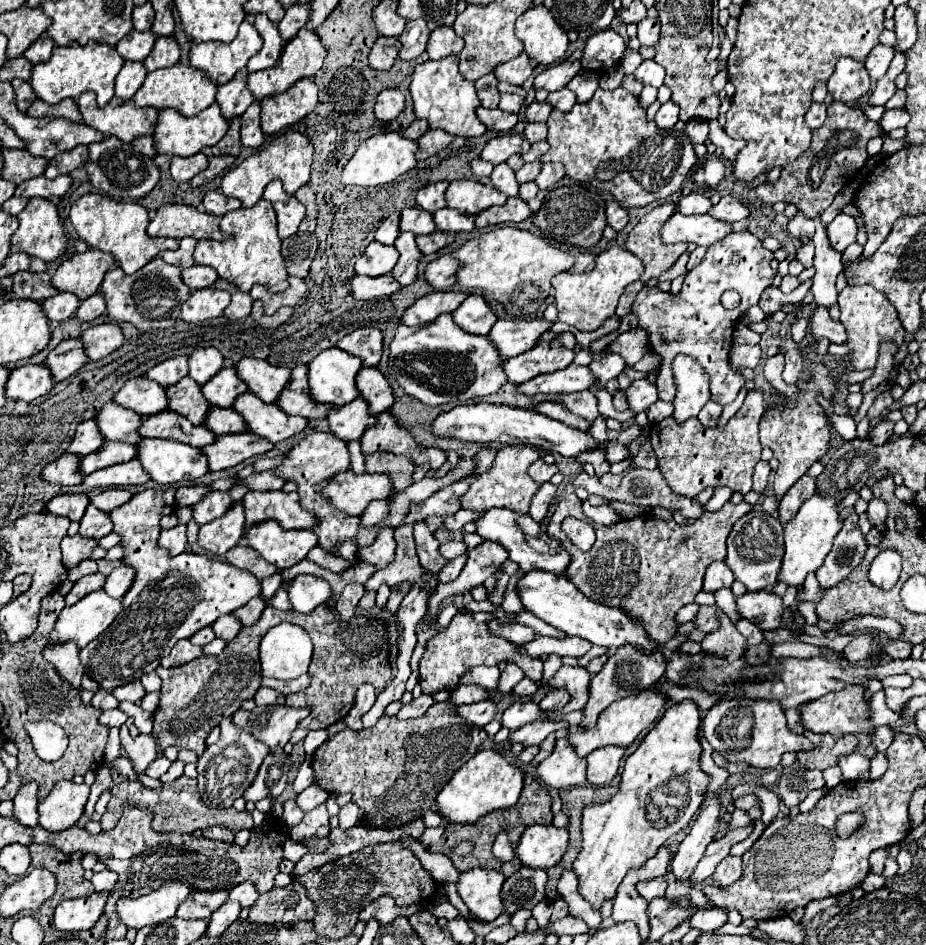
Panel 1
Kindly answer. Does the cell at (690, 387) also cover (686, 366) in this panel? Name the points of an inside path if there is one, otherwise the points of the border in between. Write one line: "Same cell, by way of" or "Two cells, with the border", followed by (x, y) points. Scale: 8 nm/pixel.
Same cell, by way of (685, 377)

